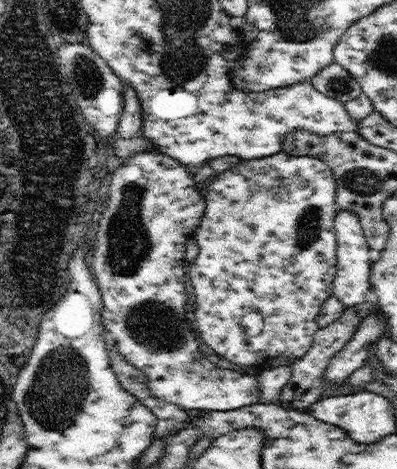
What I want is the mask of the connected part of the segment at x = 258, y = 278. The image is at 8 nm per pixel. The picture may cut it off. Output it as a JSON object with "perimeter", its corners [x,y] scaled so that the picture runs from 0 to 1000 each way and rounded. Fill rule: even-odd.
{"perimeter":[[[710,320],[688,333],[678,330],[632,341],[610,339],[594,356],[549,369],[544,377],[511,397],[511,420],[519,426],[519,441],[509,473],[489,497],[501,537],[489,557],[471,569],[471,593],[481,597],[481,610],[486,610],[494,631],[496,661],[491,661],[491,674],[511,729],[524,733],[542,748],[542,755],[599,776],[605,783],[635,780],[657,791],[695,780],[736,778],[748,763],[758,763],[783,742],[791,712],[806,701],[798,691],[798,676],[809,665],[814,646],[839,623],[839,603],[849,580],[849,514],[841,465],[854,450],[846,433],[846,384],[839,365],[801,337],[733,333]],[[632,665],[657,670],[662,682],[662,699],[647,716],[630,716],[607,695],[612,674],[622,674]]]}

